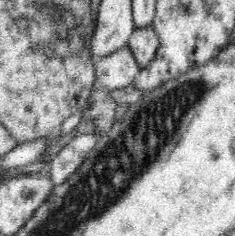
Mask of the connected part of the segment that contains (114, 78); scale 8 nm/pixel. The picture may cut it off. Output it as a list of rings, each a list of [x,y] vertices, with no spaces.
[[[127,45],[104,58],[94,59],[94,66],[95,79],[110,92],[134,82],[134,77],[140,69],[134,54]]]

